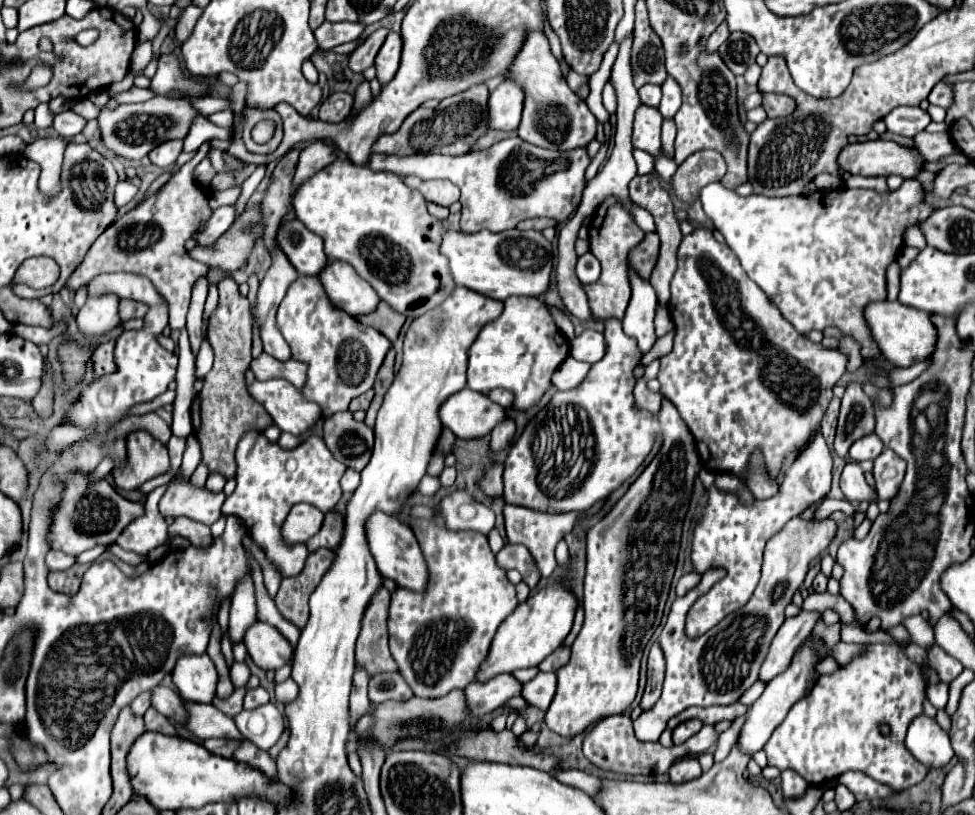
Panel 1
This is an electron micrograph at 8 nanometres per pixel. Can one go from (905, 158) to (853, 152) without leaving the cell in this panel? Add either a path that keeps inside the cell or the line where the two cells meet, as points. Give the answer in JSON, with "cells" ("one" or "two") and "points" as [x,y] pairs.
{"cells":"one","points":[[864,153]]}

